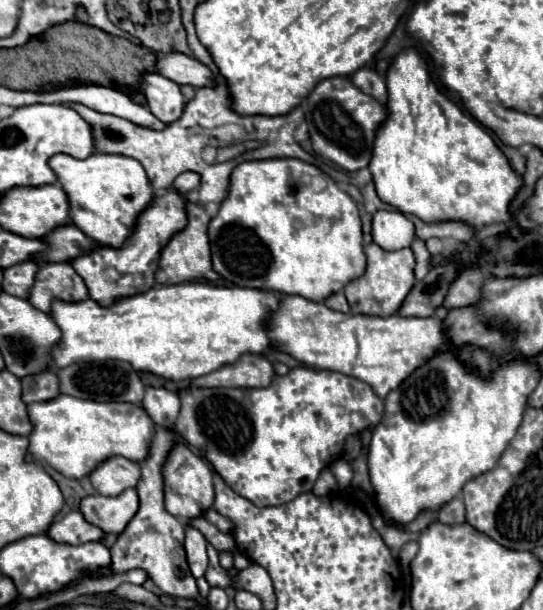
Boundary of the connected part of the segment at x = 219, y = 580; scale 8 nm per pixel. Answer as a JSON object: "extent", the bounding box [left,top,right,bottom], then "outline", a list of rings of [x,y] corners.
{"extent":[206,545,230,587],"outline":[[[208,545],[208,557],[210,557],[210,565],[208,565],[208,571],[206,571],[206,579],[212,587],[230,587],[230,577],[228,573],[218,565],[218,551]]]}

